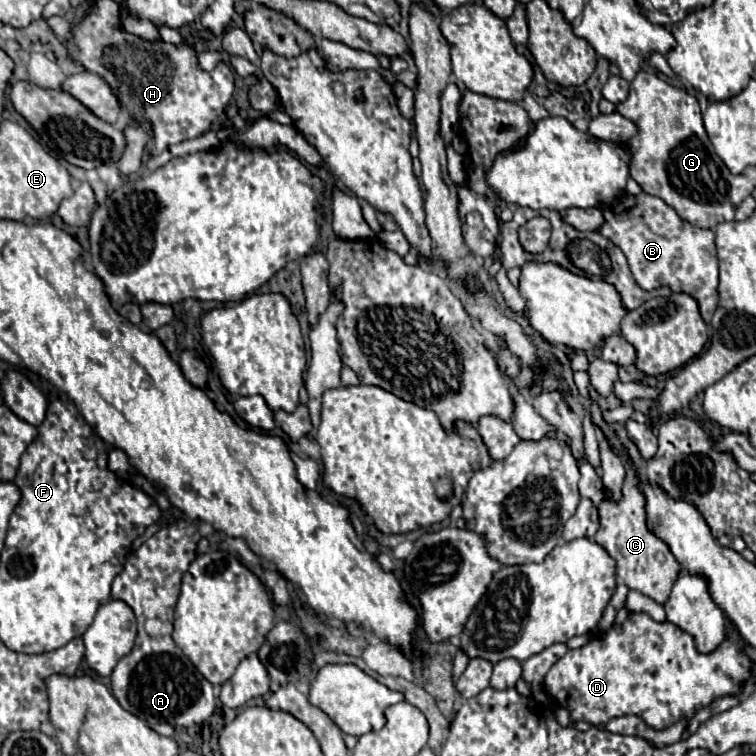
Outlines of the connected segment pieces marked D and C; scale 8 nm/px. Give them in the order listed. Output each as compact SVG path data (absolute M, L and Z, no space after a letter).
M630 614L624 624L594 636L586 646L568 650L544 678L544 688L558 706L570 708L574 722L586 720L594 726L610 718L636 714L648 726L664 730L680 718L692 718L716 698L736 696L748 682L752 668L740 664L742 644L738 632L730 630L712 654L700 654L694 638L672 622L654 622L646 614Z
M636 468L626 470L624 486L622 486L622 498L614 500L612 492L604 490L604 500L598 504L600 514L600 528L594 536L594 540L608 550L608 554L618 562L618 576L630 586L632 590L642 592L644 596L656 600L658 604L664 604L668 600L668 594L672 590L672 582L678 578L680 564L670 552L670 548L648 528L646 524L646 498L642 494L640 476Z

